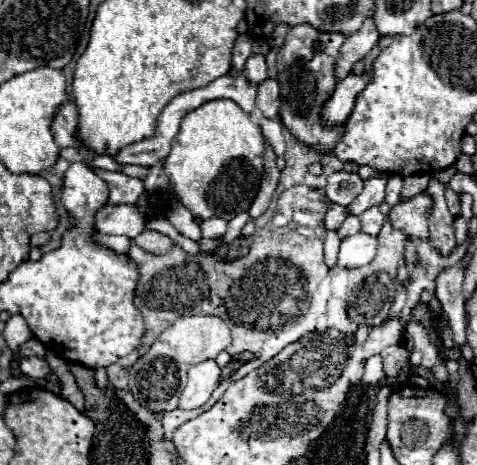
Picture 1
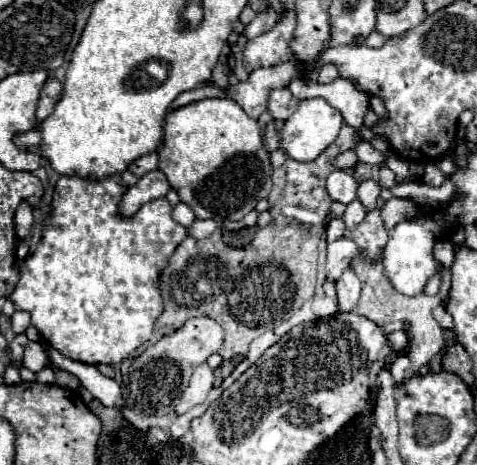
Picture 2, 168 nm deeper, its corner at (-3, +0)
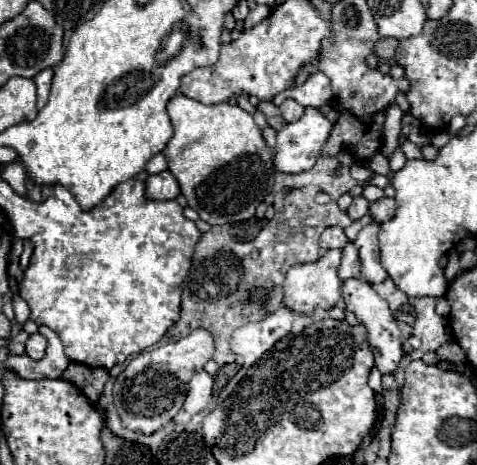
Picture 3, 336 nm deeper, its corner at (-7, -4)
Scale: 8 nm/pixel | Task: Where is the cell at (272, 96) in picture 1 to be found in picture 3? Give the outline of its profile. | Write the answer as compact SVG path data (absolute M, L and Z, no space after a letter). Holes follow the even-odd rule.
M285 100L279 108L281 108L281 114L283 114L285 122L295 122L295 120L299 120L299 118L303 116L303 112L305 112L305 108L303 108L301 104L297 104L295 100Z

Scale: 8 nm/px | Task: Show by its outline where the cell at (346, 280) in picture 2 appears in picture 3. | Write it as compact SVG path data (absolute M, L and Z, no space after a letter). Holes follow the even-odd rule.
M349 242L349 244L343 248L343 258L341 258L341 266L339 266L339 278L341 278L341 280L361 278L359 254L357 254L353 242Z

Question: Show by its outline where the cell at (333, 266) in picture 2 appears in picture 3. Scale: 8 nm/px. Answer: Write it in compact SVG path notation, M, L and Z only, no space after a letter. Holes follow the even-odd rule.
M327 250L319 260L307 264L295 264L285 274L283 282L283 306L297 314L311 314L317 308L329 310L341 300L341 280L337 268L341 262L341 250Z

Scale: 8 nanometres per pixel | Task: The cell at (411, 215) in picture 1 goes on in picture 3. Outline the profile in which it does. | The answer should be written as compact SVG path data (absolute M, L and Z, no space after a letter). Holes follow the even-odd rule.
M383 196L381 200L369 204L369 214L371 214L371 218L373 218L377 224L381 224L381 222L387 222L387 220L393 218L395 206L397 206L397 204L395 204L393 198Z

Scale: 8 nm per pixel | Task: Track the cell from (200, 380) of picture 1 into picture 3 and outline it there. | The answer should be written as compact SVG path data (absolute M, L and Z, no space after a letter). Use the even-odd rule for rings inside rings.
M201 370L191 378L187 398L183 402L183 412L179 410L179 414L173 418L173 422L175 424L189 422L191 416L195 416L197 412L201 412L209 406L211 396L213 396L213 376L209 376L205 370Z

